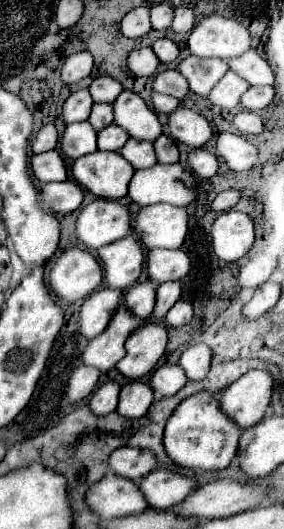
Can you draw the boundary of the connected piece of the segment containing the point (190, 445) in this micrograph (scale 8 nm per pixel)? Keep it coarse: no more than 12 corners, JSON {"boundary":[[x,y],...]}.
{"boundary":[[201,391],[169,417],[163,445],[179,467],[221,471],[239,427]]}

